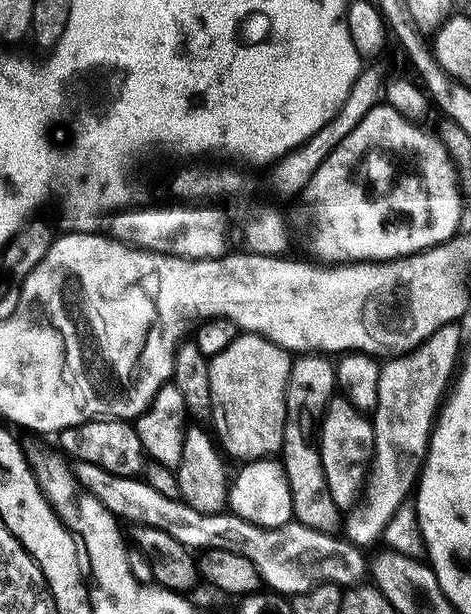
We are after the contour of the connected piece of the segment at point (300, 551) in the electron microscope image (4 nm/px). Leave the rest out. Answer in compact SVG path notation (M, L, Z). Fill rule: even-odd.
M82 460L76 461L72 465L72 469L73 473L77 475L77 481L81 487L85 491L95 494L95 498L99 498L99 502L103 502L103 506L107 506L107 510L111 510L111 514L116 516L118 521L130 520L130 525L133 526L163 530L167 534L171 534L171 538L175 538L175 542L179 542L184 548L190 550L222 548L223 550L231 550L235 554L243 554L243 558L250 560L259 570L262 581L272 591L284 594L286 597L291 598L303 590L311 590L311 586L319 586L320 584L356 586L366 579L367 556L361 553L364 551L358 545L351 544L348 540L332 532L311 530L296 522L290 522L278 528L260 528L243 518L230 514L228 511L200 512L187 506L182 499L167 498L164 494L159 494L159 490L154 490L144 478L111 474L107 470L103 470L103 466L95 466L91 462L83 462Z

